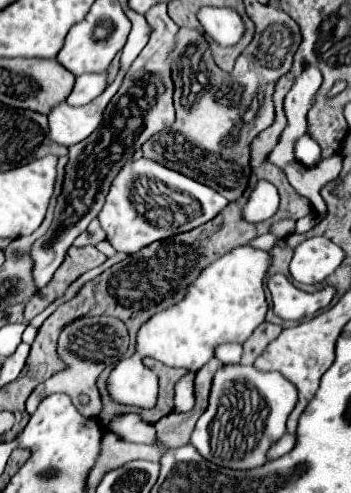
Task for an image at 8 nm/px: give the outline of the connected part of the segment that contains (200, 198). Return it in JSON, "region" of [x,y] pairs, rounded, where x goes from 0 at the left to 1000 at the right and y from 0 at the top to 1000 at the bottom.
{"region":[[[396,323],[396,327],[362,327],[350,347],[328,359],[299,420],[282,432],[282,448],[305,473],[305,489],[339,513],[373,517],[436,489],[476,485],[521,469],[544,469],[601,448],[647,416],[652,408],[613,383],[573,375],[504,347],[487,347],[430,323]]]}

